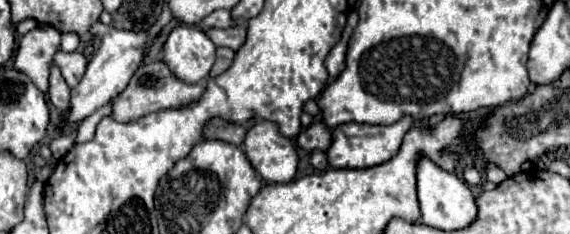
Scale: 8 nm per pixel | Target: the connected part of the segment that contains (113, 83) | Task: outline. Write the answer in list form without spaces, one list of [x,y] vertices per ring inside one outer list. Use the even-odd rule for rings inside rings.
[[[100,22],[94,24],[91,30],[95,35],[102,37],[102,43],[100,43],[98,51],[94,53],[92,61],[88,63],[88,69],[86,69],[82,81],[70,91],[70,107],[64,113],[64,121],[68,125],[86,119],[96,109],[100,109],[108,101],[112,101],[118,93],[122,93],[124,87],[128,85],[132,73],[136,71],[136,67],[142,63],[142,49],[146,43],[144,31],[142,33],[122,31],[122,29],[114,29],[112,25],[104,25]]]

